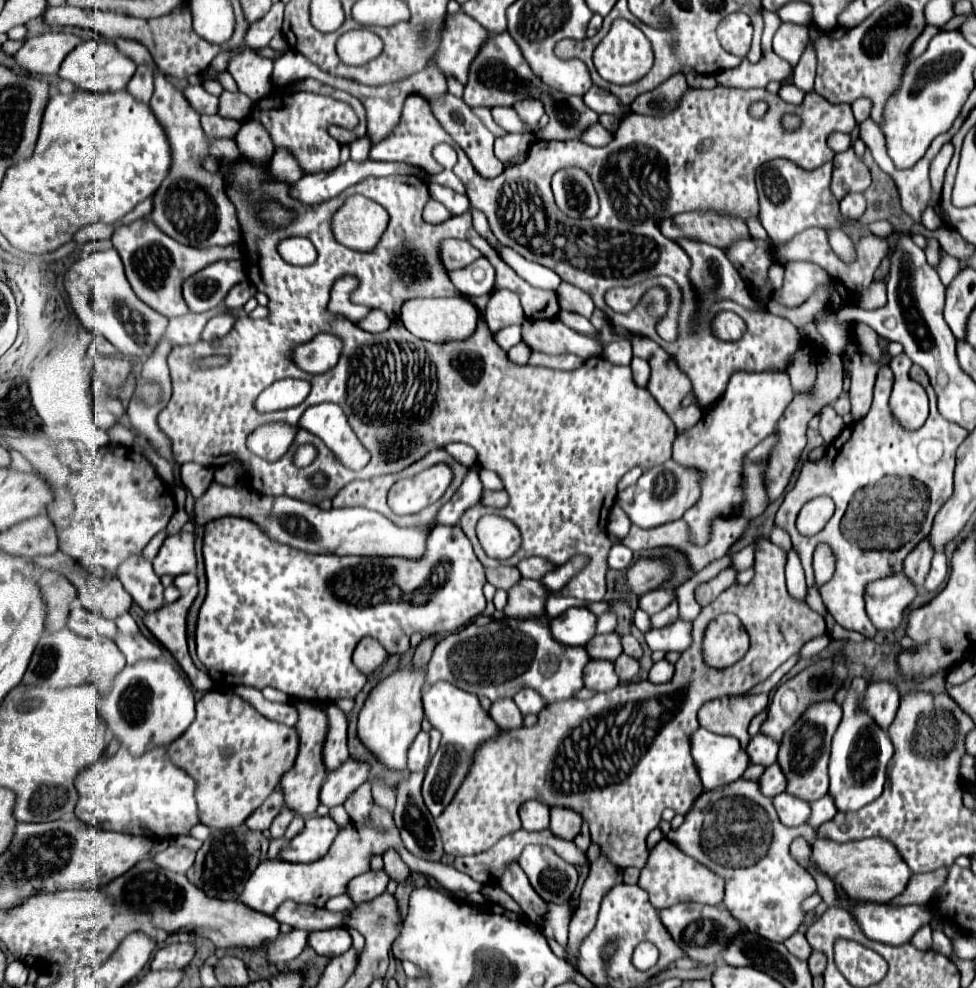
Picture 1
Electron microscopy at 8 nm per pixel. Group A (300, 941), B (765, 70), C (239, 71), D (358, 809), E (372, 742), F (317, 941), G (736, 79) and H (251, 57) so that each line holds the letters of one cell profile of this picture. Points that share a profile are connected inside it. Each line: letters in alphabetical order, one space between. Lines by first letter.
A
B G
C H
D
E
F

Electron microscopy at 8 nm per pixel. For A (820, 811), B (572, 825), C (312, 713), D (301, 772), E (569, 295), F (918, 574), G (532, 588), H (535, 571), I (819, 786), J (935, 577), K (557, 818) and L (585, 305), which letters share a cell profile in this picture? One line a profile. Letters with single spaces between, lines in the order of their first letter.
A
B K
C D
E L
F
G
H
I
J

